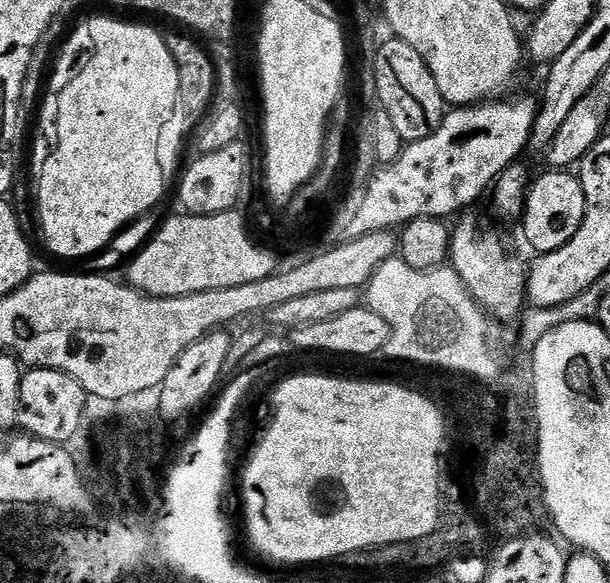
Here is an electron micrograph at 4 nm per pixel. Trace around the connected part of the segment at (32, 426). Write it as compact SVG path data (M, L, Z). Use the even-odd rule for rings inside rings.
M29 368L21 377L19 425L28 435L66 445L81 431L86 392L57 368Z

